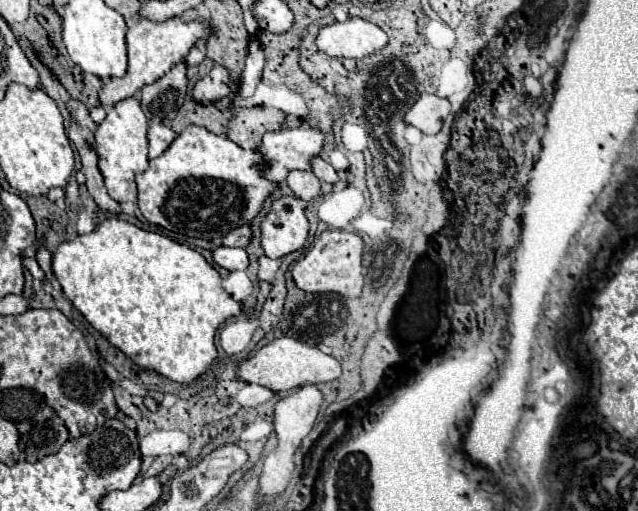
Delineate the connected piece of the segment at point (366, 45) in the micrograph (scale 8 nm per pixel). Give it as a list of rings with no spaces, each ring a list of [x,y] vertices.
[[[351,17],[345,23],[333,23],[319,31],[317,47],[329,57],[367,57],[381,51],[389,43],[387,33],[359,17]]]

